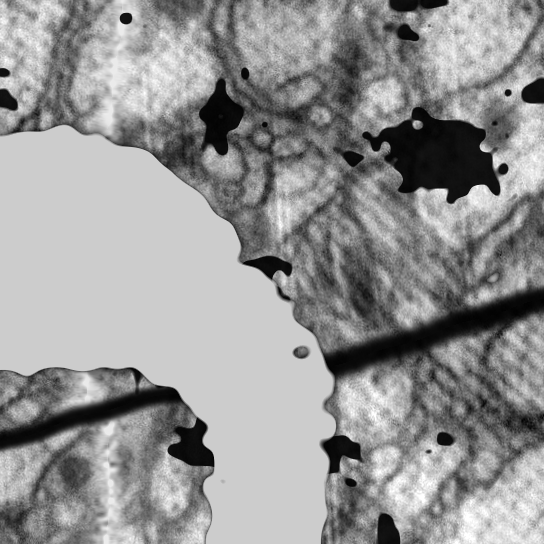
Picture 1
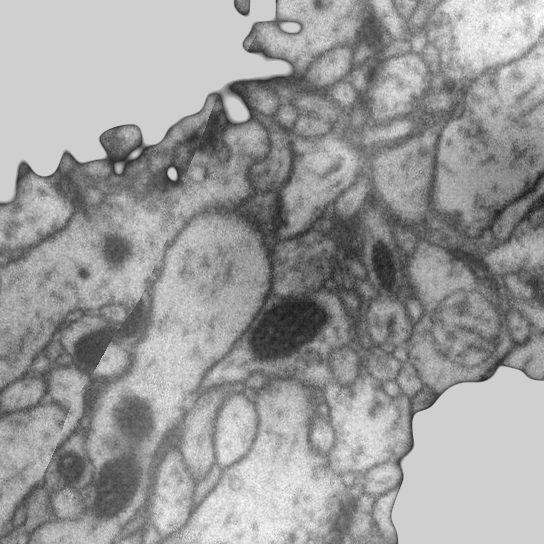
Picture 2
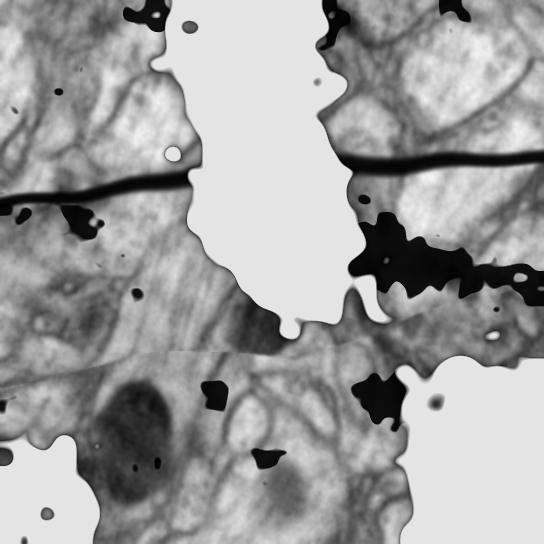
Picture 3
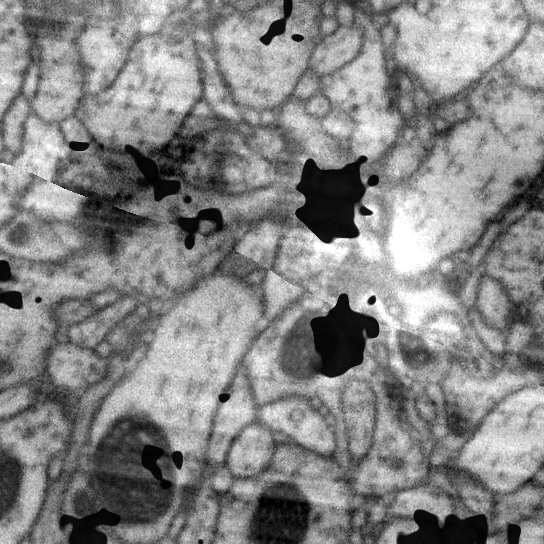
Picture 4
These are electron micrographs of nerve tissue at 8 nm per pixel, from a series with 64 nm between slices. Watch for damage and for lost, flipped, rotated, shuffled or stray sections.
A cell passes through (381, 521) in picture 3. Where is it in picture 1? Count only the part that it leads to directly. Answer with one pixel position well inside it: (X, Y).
(425, 468)

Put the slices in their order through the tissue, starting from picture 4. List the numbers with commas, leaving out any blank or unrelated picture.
4, 3, 2, 1

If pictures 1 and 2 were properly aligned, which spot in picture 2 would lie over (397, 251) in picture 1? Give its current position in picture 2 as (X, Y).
(420, 224)

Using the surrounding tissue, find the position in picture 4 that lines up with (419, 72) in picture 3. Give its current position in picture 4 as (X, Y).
(417, 37)

